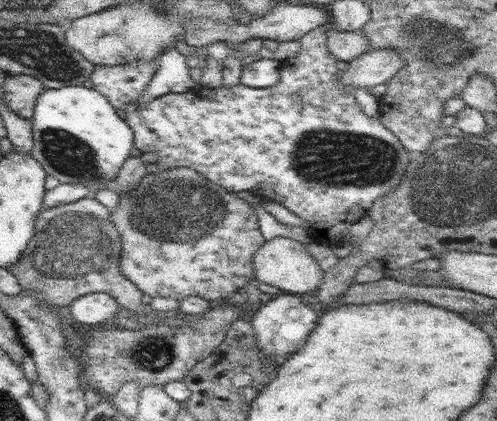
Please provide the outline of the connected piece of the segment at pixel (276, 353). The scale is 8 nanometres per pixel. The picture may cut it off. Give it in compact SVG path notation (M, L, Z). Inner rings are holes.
M283 292L261 304L252 316L251 323L259 350L268 361L276 363L276 368L280 368L284 361L306 343L312 329L316 327L317 320L317 314L312 308L308 307L305 298Z

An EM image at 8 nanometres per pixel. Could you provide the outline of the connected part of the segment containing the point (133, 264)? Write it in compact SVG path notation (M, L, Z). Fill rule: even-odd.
M174 167L170 169L159 168L158 171L146 173L138 184L134 185L128 193L119 195L120 203L117 208L109 214L109 220L116 226L116 230L122 236L122 255L120 255L120 272L134 282L143 294L152 298L166 296L175 298L178 302L188 296L200 296L211 303L219 303L221 299L231 297L237 289L245 287L255 276L254 253L266 242L258 225L256 210L249 206L242 198L238 198L235 192L226 190L223 186L210 182L198 171L190 167Z

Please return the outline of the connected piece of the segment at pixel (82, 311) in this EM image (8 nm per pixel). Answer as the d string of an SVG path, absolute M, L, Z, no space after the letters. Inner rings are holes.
M93 292L79 296L68 307L78 324L88 324L92 328L102 324L115 324L118 306L112 295L106 292Z

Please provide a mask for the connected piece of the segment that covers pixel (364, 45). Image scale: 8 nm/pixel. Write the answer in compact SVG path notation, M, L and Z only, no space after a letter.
M330 28L326 31L326 40L330 52L346 62L370 51L370 42L361 29L341 32Z

